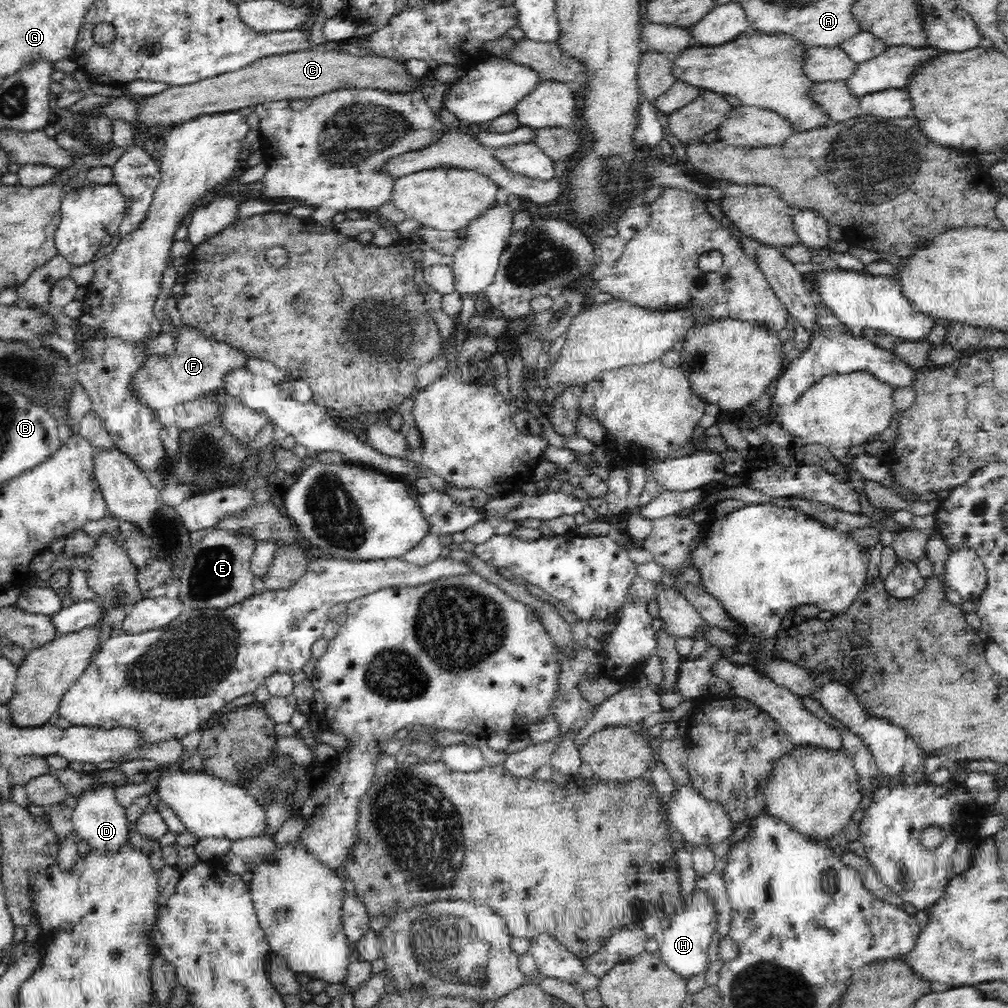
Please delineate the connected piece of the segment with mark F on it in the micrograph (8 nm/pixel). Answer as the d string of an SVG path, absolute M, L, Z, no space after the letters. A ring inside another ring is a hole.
M180 326L174 342L174 352L166 357L149 357L133 376L133 392L146 408L175 408L177 404L222 390L225 377L236 368L246 367L245 352L229 344L210 339L192 326Z

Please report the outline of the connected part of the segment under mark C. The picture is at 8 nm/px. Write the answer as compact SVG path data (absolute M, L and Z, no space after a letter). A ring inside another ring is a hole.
M322 48L298 50L298 52L264 56L236 72L227 72L209 79L202 79L194 84L169 86L167 90L155 96L140 98L140 122L144 126L160 126L161 130L161 128L188 122L197 116L238 111L240 108L270 101L318 97L320 93L330 92L336 88L378 88L386 89L388 92L412 92L412 90L416 92L416 90L420 90L420 80L422 77L414 77L406 71L406 63L401 60L376 55L351 55L342 51L322 50Z

